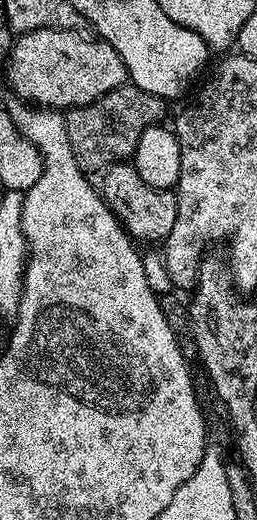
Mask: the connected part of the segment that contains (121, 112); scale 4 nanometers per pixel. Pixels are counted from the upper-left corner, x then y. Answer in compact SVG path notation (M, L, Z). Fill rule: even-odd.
M122 86L87 106L68 109L64 118L75 162L85 169L86 173L101 174L113 164L128 161L139 146L143 130L164 121L165 108L166 101L155 94L147 94L132 86Z

